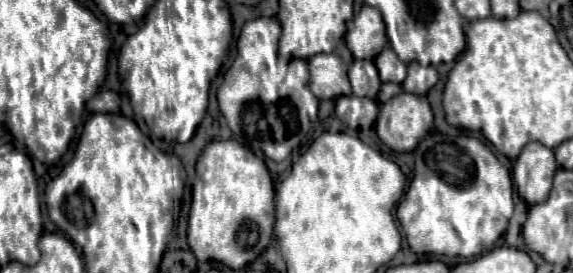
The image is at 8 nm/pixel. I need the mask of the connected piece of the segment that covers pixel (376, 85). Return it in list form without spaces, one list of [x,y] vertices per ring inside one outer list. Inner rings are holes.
[[[355,60],[349,66],[349,80],[353,94],[375,99],[381,87],[378,70],[370,60]]]

